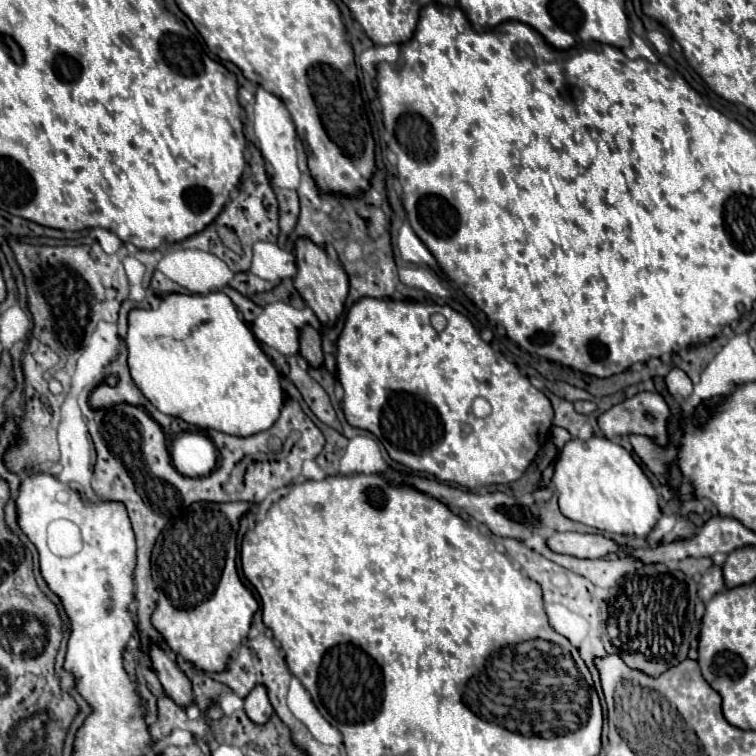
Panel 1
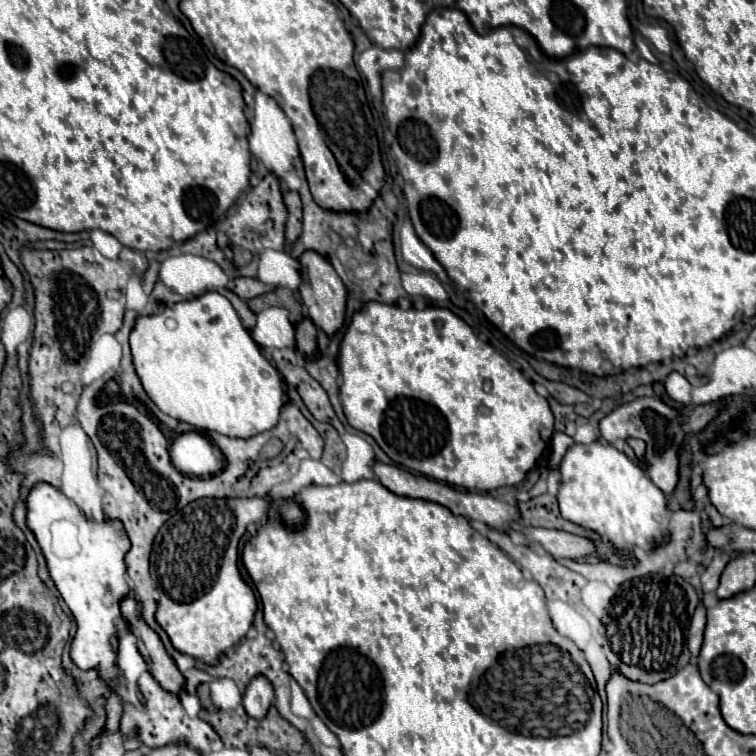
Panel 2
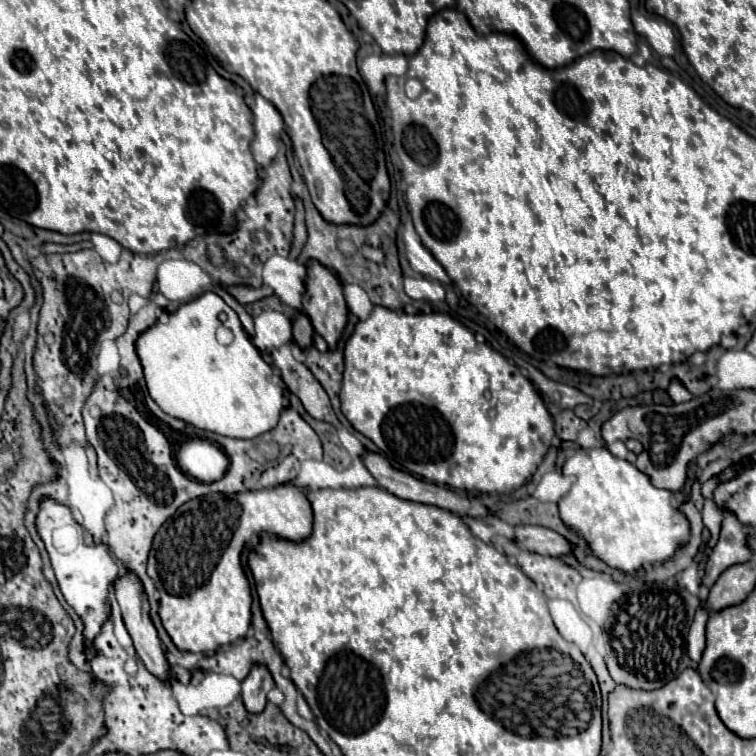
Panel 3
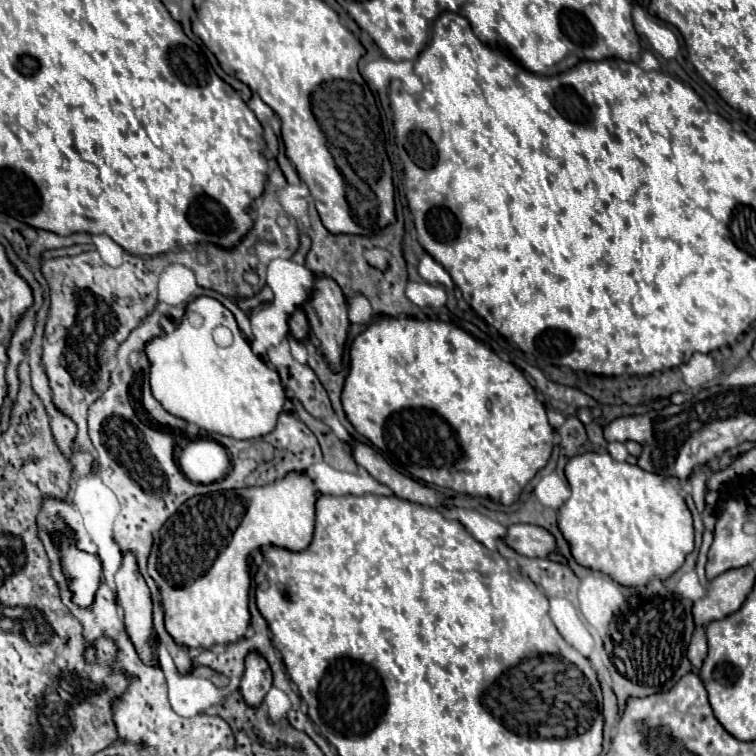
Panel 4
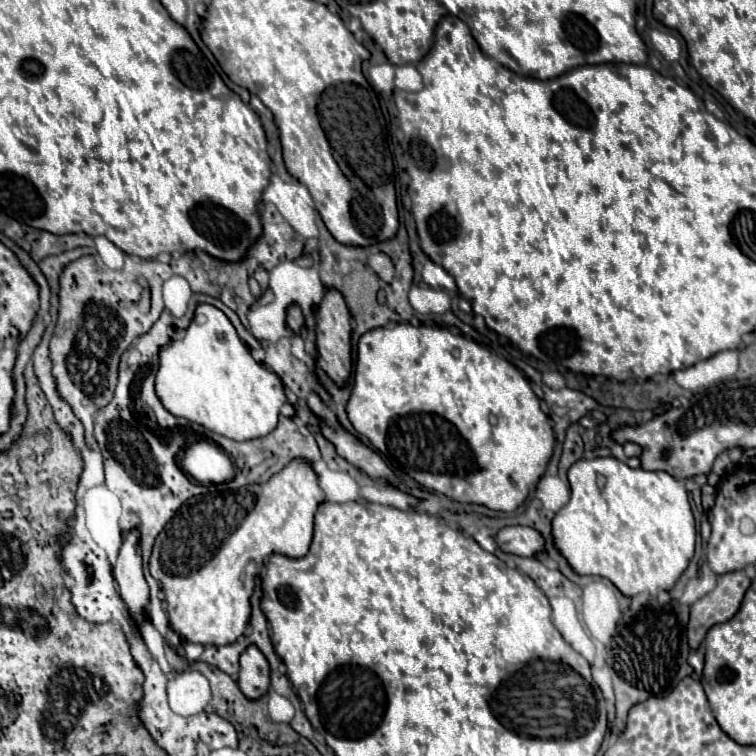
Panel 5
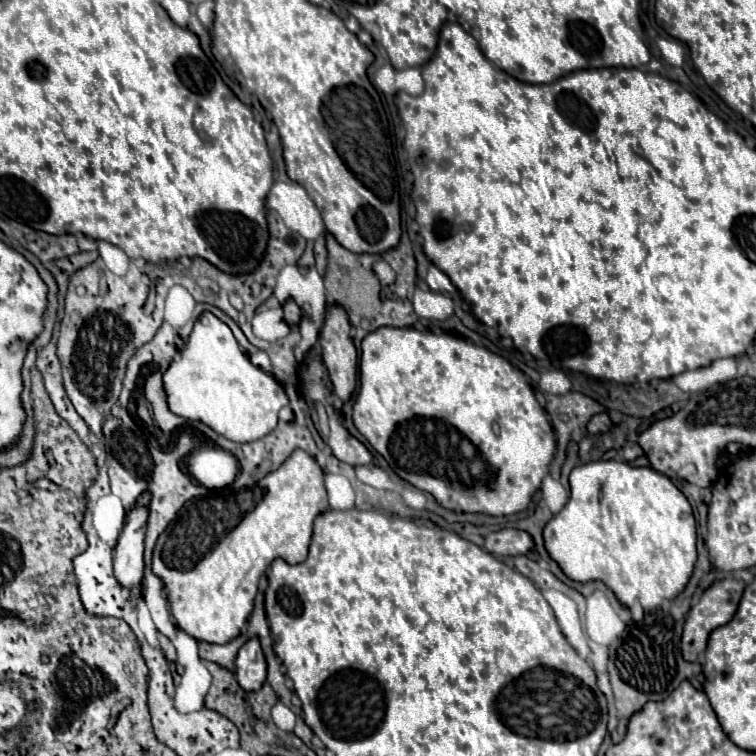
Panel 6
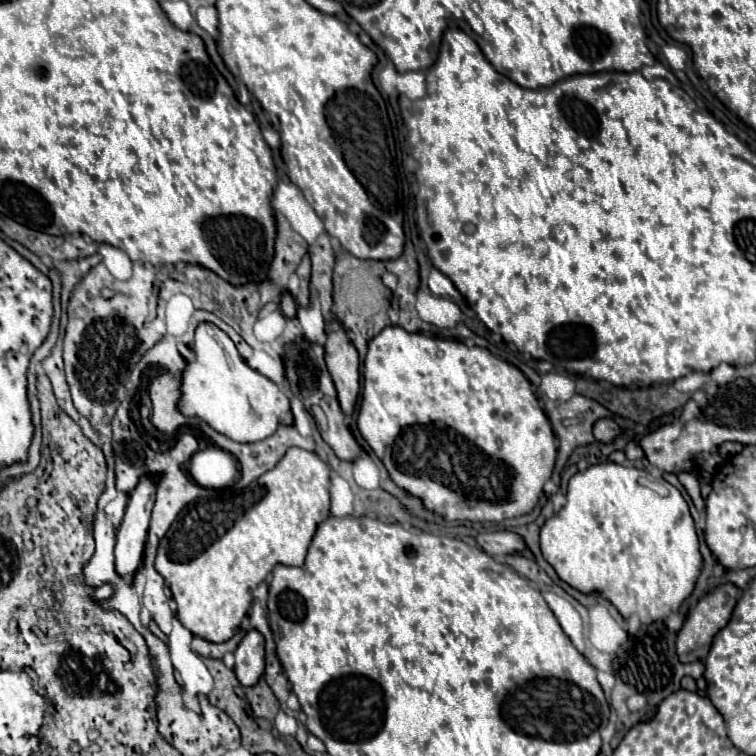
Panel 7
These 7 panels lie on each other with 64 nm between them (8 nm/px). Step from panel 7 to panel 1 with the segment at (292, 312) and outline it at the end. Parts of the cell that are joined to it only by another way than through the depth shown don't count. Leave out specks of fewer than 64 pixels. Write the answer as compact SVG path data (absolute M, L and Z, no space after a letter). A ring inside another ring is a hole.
M310 324L302 326L302 330L300 330L300 354L310 366L314 366L314 368L322 366L320 334Z

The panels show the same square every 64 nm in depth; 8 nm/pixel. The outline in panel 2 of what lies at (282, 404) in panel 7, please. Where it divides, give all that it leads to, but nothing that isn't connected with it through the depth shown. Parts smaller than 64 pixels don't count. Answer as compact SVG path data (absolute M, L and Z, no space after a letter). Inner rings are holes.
M206 292L198 298L178 302L174 308L164 308L162 314L138 318L130 334L130 348L146 394L164 414L230 438L252 438L276 426L284 404L282 378L262 356L258 344L250 338L236 310L222 294Z

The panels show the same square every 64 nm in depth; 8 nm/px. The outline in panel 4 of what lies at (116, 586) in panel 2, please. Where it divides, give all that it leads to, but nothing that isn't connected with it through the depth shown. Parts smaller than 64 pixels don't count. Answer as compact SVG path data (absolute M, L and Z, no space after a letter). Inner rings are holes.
M62 534L56 536L56 542L62 542L62 564L72 580L70 588L74 592L74 602L80 606L88 606L94 600L94 592L100 584L102 564L96 556L80 552L72 540Z

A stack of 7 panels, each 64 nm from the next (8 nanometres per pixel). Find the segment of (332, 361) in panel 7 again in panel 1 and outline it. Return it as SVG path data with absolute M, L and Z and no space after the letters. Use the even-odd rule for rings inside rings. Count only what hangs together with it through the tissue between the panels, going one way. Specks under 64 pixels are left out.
M298 238L294 254L296 254L296 266L298 266L294 286L296 286L298 294L312 308L312 312L316 314L320 324L334 326L334 322L340 318L340 314L344 310L344 302L346 302L346 296L348 296L348 278L346 278L344 268L340 264L336 264L334 260L330 260L326 256L326 252L320 246L312 244L310 240Z

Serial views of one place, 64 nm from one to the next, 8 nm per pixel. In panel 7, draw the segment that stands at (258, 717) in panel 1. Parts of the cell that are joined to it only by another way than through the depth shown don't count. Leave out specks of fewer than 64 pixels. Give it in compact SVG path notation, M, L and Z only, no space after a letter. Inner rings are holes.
M250 630L238 644L234 672L244 686L256 684L264 672L264 636L258 630Z

